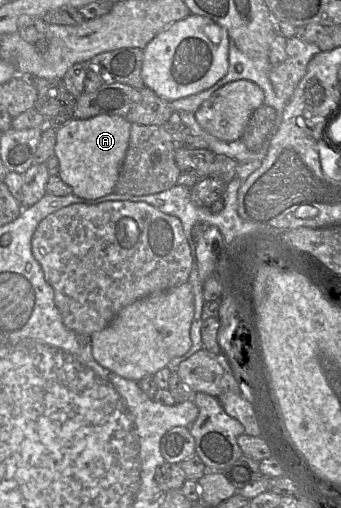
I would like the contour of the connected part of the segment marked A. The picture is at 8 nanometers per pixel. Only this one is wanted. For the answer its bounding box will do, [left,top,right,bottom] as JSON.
[54,115,131,199]

